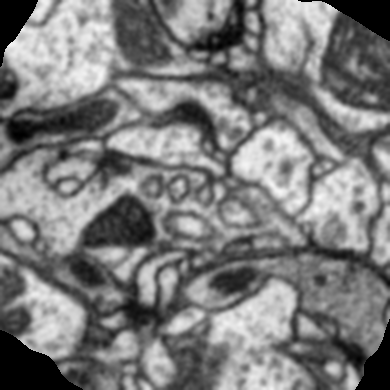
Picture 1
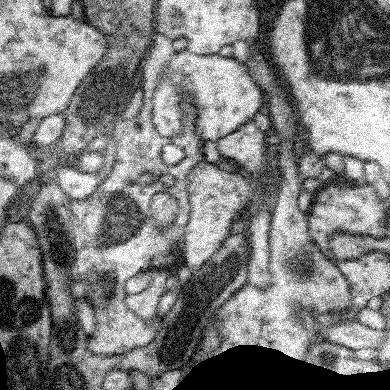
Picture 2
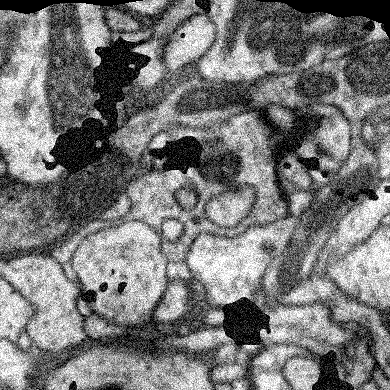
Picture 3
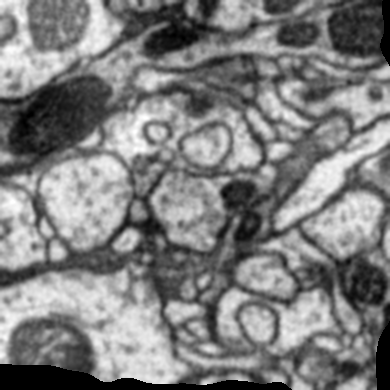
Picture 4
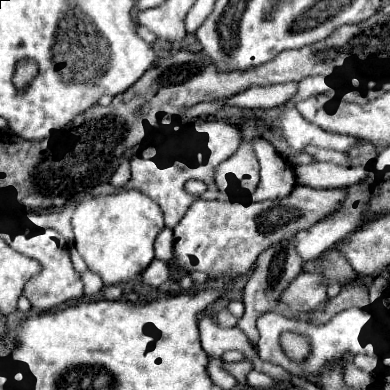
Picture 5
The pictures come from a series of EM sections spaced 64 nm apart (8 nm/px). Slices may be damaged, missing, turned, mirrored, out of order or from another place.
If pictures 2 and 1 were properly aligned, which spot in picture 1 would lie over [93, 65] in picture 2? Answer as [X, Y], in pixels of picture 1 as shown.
[263, 297]

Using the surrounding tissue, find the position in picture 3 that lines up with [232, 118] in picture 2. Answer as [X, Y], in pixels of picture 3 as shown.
[153, 298]

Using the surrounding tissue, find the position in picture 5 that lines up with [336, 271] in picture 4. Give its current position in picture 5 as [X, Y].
[372, 291]

